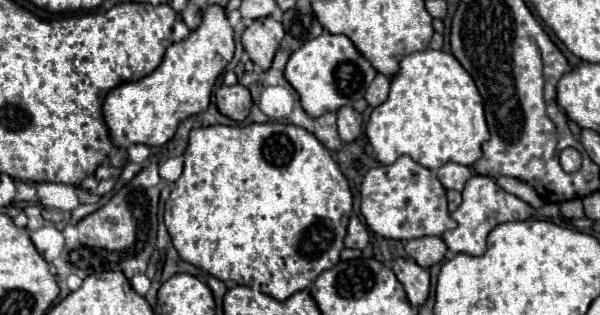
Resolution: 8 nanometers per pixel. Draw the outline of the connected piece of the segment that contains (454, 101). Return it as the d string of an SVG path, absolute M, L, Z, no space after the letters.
M422 50L402 58L400 70L392 76L392 86L388 98L376 106L366 122L366 136L372 144L374 156L380 164L392 164L400 156L410 156L424 168L436 170L446 162L456 162L462 166L472 166L480 158L480 148L488 140L488 128L484 120L484 108L480 94L472 76L462 68L462 64L448 52L442 50Z

